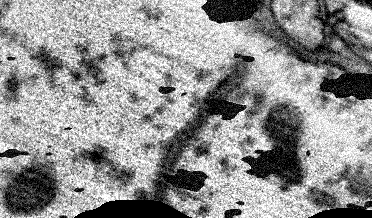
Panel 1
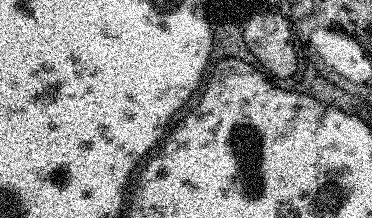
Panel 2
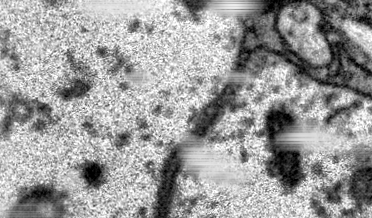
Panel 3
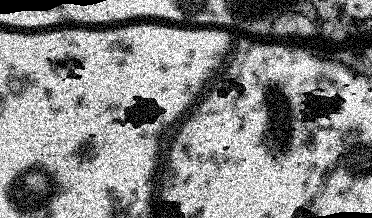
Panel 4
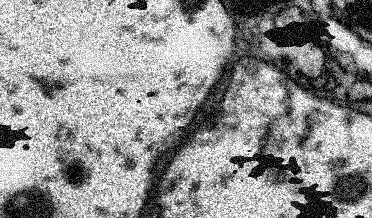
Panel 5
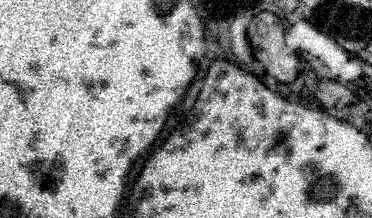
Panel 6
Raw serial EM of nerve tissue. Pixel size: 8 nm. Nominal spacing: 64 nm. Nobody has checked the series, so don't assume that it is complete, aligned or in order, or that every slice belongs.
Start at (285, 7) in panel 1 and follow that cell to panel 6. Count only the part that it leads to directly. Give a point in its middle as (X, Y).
(267, 34)

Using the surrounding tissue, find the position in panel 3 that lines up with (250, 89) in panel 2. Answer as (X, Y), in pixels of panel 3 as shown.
(282, 78)

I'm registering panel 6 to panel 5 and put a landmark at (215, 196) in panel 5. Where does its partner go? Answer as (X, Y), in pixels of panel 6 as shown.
(187, 200)

